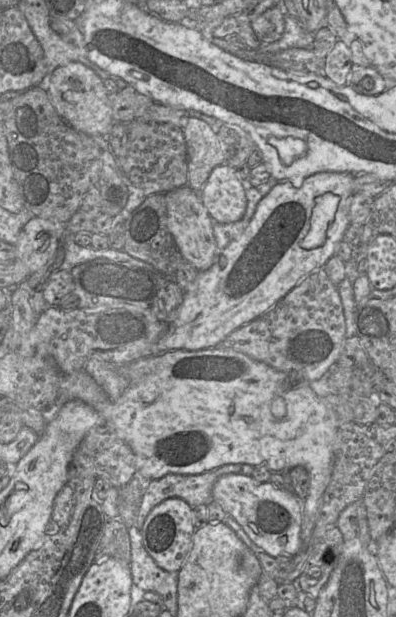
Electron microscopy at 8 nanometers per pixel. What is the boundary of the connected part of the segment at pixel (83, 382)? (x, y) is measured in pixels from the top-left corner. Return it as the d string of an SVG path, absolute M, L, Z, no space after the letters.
M222 346L195 351L166 351L118 367L120 367L122 373L130 381L129 387L123 392L119 399L115 401L109 399L99 384L88 373L81 370L62 377L56 409L59 409L60 405L65 401L72 399L81 400L93 407L103 417L104 422L110 423L115 428L119 437L130 446L136 457L136 474L148 481L162 478L167 474L201 474L227 464L263 466L268 468L271 472L290 470L296 466L305 467L310 476L310 486L308 495L302 503L301 539L302 542L308 542L318 518L324 492L330 482L333 466L333 449L338 431L330 411L324 404L323 397L319 397L309 384L292 381L289 374L276 370L263 362L253 360L239 351Z

